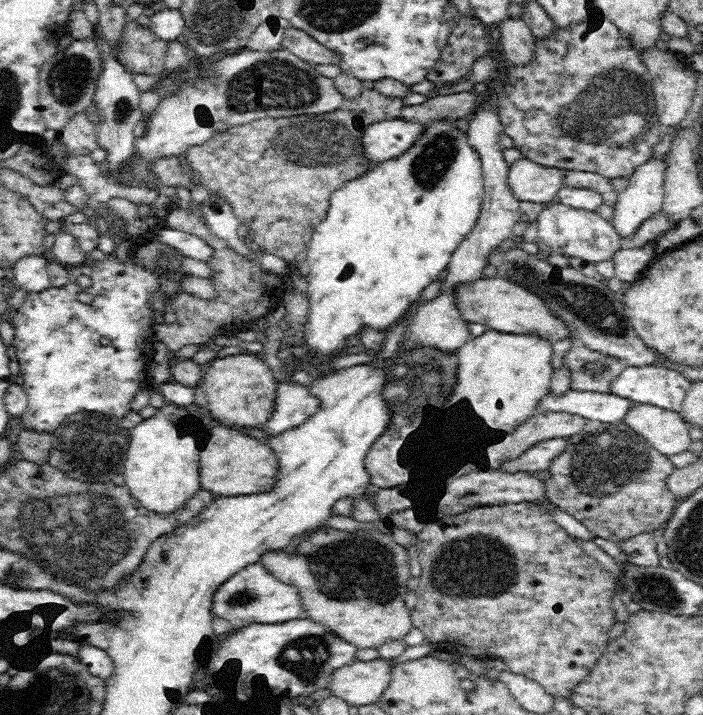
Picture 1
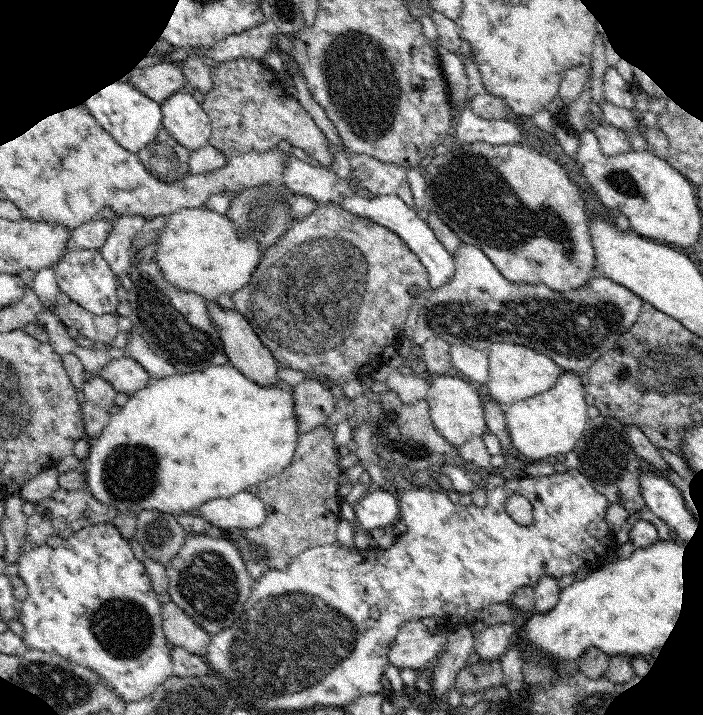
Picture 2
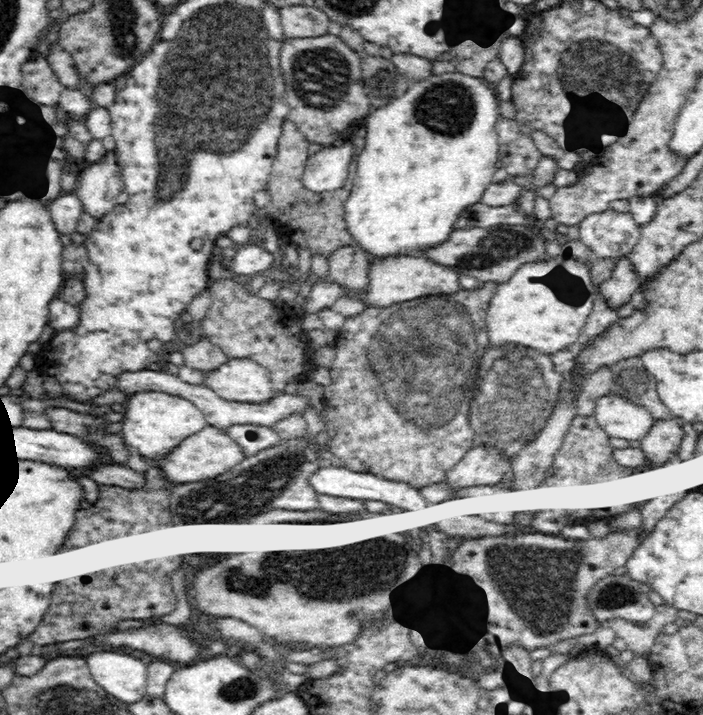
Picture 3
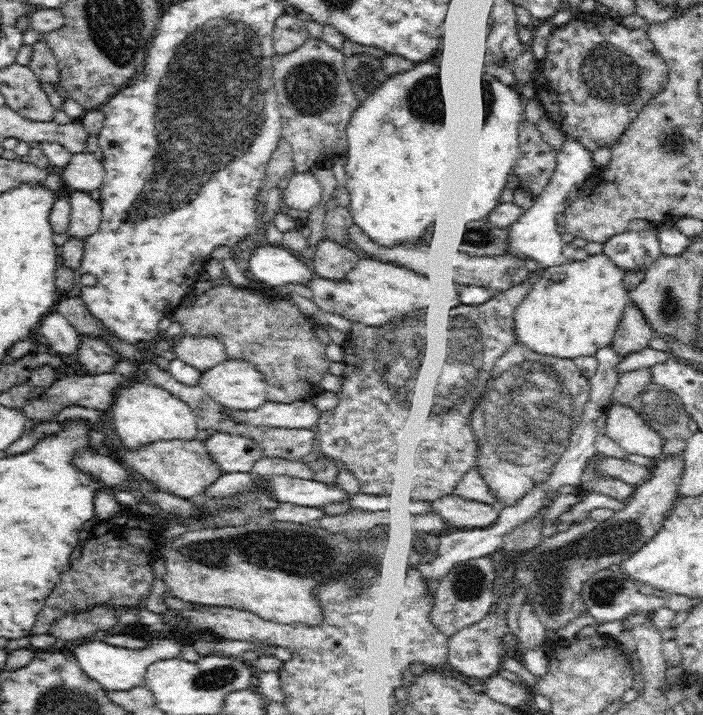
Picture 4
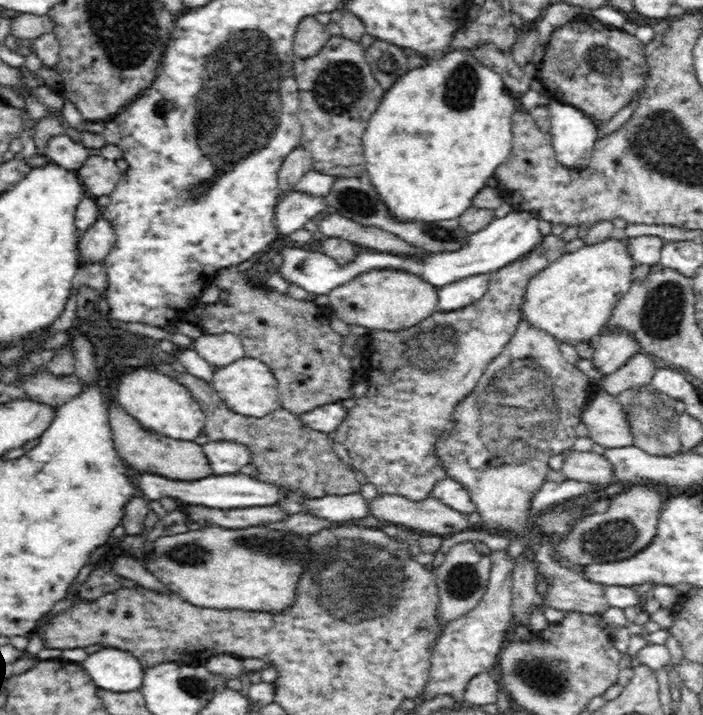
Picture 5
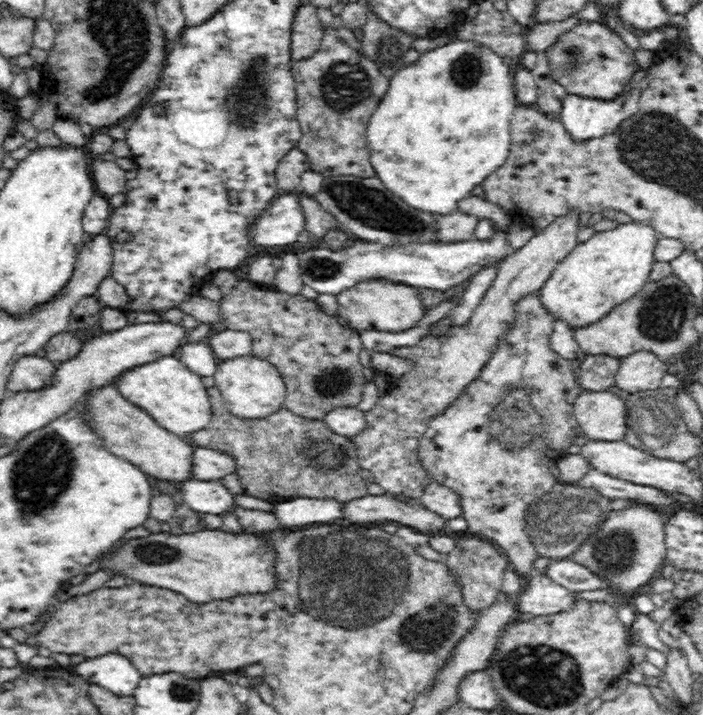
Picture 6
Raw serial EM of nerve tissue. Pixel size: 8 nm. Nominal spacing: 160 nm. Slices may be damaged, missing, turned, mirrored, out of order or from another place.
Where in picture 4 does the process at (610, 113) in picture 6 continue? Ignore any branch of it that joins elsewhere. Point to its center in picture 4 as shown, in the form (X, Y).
(536, 235)

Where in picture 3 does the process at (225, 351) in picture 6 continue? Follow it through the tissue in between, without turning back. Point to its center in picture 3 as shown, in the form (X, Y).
(205, 356)

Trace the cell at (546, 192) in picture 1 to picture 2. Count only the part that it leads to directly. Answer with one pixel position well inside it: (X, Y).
(126, 374)

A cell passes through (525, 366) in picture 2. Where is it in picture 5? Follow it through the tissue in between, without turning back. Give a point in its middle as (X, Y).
(149, 452)

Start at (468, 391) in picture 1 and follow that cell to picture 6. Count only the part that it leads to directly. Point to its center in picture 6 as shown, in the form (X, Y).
(609, 269)

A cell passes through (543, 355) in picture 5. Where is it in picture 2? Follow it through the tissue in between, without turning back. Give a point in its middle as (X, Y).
(261, 212)

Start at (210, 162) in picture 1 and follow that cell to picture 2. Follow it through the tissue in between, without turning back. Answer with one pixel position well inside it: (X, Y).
(302, 502)

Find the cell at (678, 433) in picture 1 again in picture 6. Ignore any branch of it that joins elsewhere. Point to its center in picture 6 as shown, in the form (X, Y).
(601, 416)

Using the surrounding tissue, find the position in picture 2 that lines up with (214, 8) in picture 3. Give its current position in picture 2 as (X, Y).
(239, 695)

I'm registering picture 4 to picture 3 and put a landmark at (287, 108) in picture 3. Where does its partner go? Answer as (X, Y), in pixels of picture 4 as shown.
(271, 120)

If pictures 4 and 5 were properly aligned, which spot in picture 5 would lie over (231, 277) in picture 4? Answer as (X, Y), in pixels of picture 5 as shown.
(242, 279)

